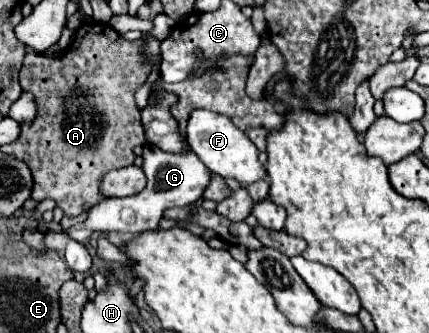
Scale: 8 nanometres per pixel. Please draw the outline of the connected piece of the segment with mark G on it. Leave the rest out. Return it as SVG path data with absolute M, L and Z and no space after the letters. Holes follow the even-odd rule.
M144 146L142 152L144 164L142 170L148 178L146 188L136 194L136 196L128 196L128 198L106 198L100 204L90 208L90 216L86 222L76 224L72 228L66 230L66 234L72 240L78 240L82 244L88 242L92 232L146 232L146 230L156 230L158 222L162 218L162 212L166 208L174 208L174 206L188 206L194 204L196 200L202 198L206 186L210 184L212 172L204 166L204 162L190 150L186 150L186 154L170 154L164 150L158 150L158 146ZM110 212L110 214L108 214Z

